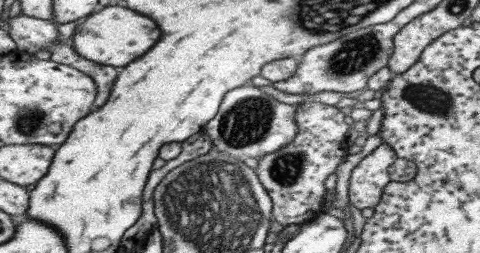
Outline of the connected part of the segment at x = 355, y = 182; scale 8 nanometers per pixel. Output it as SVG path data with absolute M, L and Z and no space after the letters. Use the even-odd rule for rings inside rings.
M382 142L368 152L351 170L348 180L348 203L361 210L373 208L389 182L387 168L395 160L393 149Z

